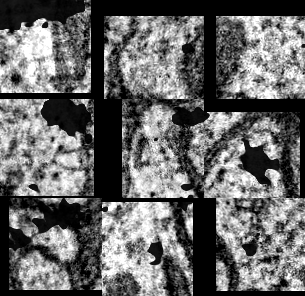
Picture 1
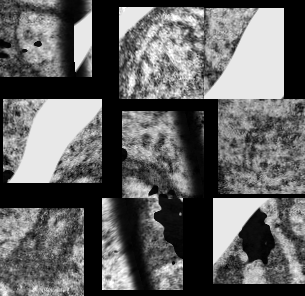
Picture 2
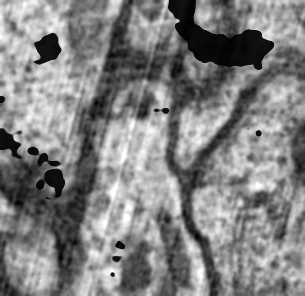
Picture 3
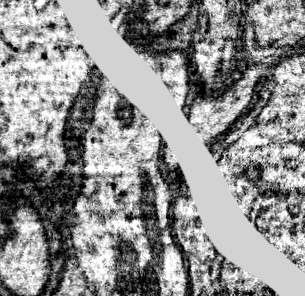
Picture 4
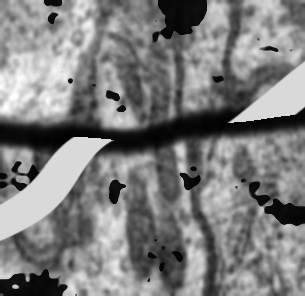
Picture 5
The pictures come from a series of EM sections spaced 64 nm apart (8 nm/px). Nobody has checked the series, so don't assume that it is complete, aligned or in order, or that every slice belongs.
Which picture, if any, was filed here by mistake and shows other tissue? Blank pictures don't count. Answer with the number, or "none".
none

